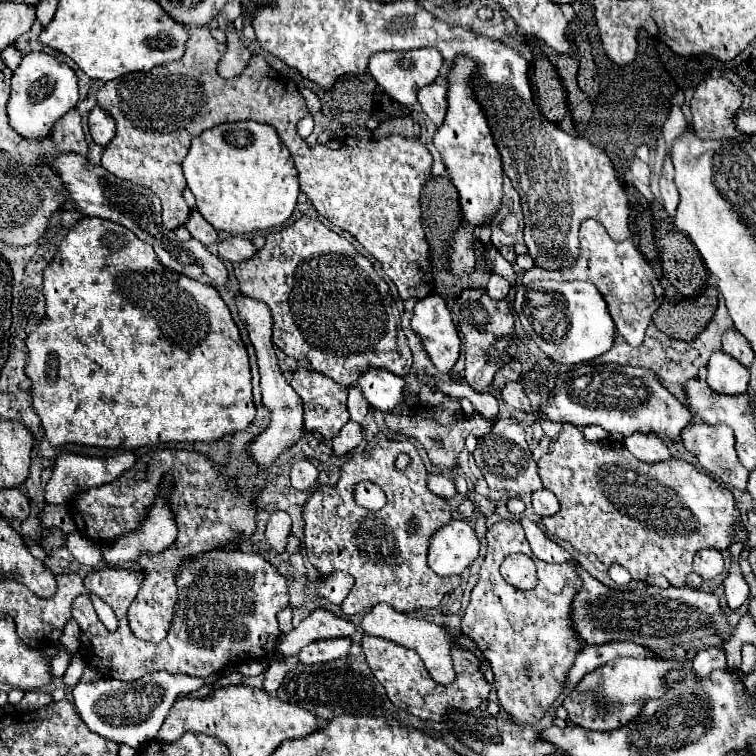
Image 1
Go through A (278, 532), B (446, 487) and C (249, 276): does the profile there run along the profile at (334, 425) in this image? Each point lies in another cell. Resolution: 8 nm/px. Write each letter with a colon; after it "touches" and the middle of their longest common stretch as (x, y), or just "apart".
A: apart
B: apart
C: touches (328, 376)

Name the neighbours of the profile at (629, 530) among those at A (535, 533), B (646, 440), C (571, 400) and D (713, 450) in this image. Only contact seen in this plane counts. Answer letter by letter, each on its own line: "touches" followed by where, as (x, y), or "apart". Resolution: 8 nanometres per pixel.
A: touches (556, 539)
B: touches (640, 459)
C: touches (573, 425)
D: touches (715, 478)

